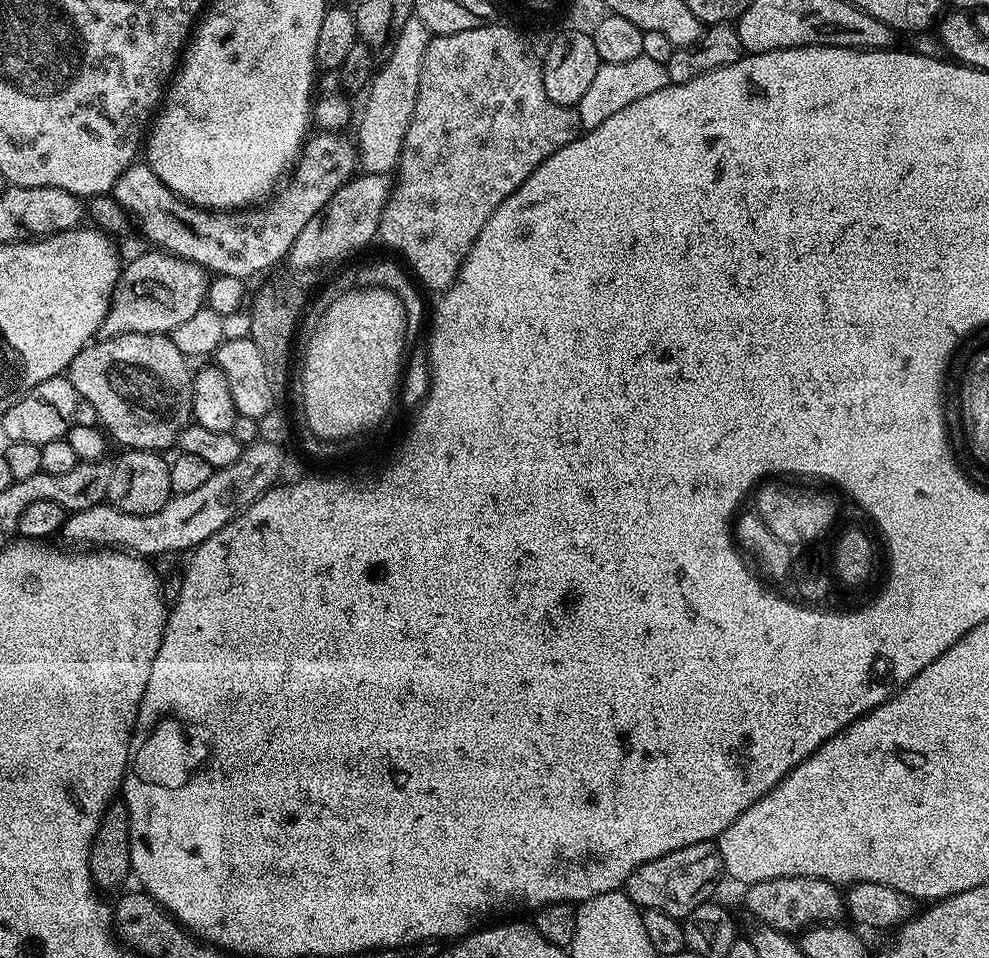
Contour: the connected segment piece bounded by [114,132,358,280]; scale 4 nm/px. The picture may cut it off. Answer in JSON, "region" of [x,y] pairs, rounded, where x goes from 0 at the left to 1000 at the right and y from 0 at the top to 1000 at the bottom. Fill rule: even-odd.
{"region":[[[324,138],[320,140],[320,143],[317,142],[308,145],[303,156],[303,162],[297,168],[297,174],[293,180],[295,189],[268,217],[259,217],[263,215],[255,215],[250,219],[199,217],[198,214],[191,213],[183,205],[174,200],[172,194],[168,194],[164,190],[164,186],[160,186],[160,182],[156,182],[156,177],[148,169],[130,171],[128,177],[121,183],[117,190],[115,205],[129,222],[137,229],[138,225],[142,229],[143,239],[141,238],[141,241],[154,257],[194,271],[211,285],[236,288],[247,292],[252,290],[251,288],[259,288],[262,284],[277,279],[282,271],[286,272],[290,268],[291,262],[297,257],[301,244],[305,244],[305,236],[309,236],[309,232],[313,232],[313,228],[317,228],[324,222],[334,211],[337,203],[351,191],[357,181],[361,178],[362,159],[357,147],[353,143],[351,146],[351,141]]]}

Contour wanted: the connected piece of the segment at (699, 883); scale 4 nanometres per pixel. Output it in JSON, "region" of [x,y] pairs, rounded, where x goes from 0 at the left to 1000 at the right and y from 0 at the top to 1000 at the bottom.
{"region":[[[715,877],[699,881],[690,887],[681,887],[669,896],[661,896],[645,904],[645,908],[641,908],[641,912],[637,912],[637,916],[631,922],[630,930],[634,931],[648,950],[660,948],[691,958],[723,936],[720,934],[724,931],[724,922],[731,910],[732,901],[727,884],[721,878]]]}

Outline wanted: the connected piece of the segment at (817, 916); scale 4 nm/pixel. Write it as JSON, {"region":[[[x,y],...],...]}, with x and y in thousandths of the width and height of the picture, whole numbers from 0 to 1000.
{"region":[[[788,914],[771,919],[765,923],[755,924],[752,935],[752,944],[756,947],[756,952],[774,969],[781,969],[784,973],[795,973],[798,975],[809,975],[814,971],[826,967],[832,967],[838,962],[845,962],[850,959],[850,954],[854,951],[855,939],[850,928],[846,924],[840,923],[837,919],[829,919],[825,914]]]}

